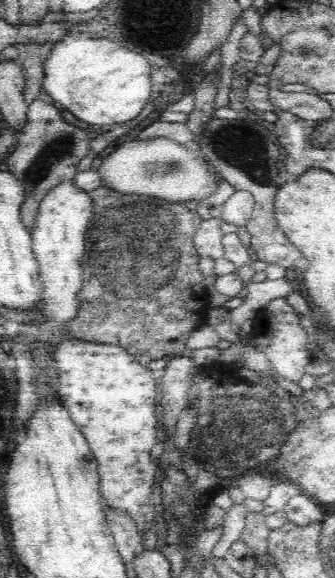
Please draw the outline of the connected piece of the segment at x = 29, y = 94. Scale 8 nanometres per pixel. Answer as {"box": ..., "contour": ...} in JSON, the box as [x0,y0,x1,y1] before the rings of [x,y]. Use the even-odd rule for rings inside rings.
{"box":[17,42,50,105],"contour":[[[47,42],[24,43],[19,48],[20,56],[17,62],[23,67],[25,76],[24,101],[26,105],[34,103],[43,92],[44,62],[47,58],[47,50],[50,48]]]}

